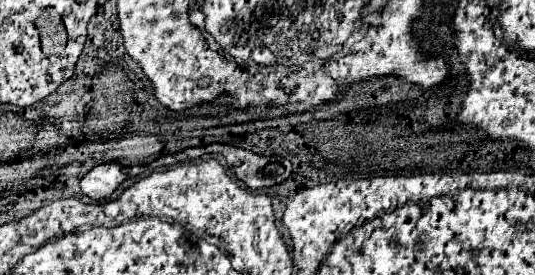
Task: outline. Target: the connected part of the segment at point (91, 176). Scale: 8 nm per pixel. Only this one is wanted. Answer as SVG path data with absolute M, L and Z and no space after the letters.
M104 163L104 165L96 165L82 181L82 193L86 197L90 197L92 201L102 201L108 199L118 185L122 185L126 181L128 175L139 175L147 168L141 165L133 165L131 167L124 167L118 163Z

